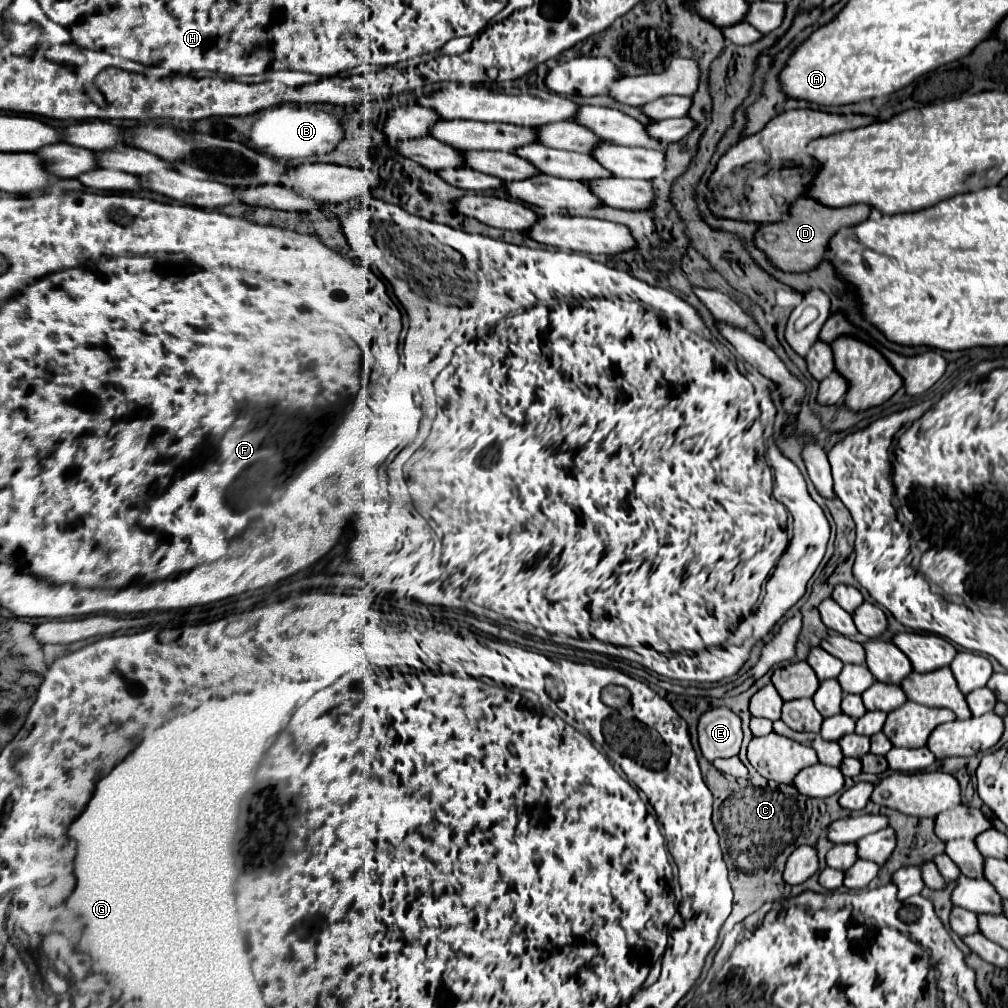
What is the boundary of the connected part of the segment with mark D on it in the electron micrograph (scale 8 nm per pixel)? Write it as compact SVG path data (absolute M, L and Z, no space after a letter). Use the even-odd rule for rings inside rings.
M799 198L795 204L791 204L791 212L779 222L779 224L767 224L761 226L755 232L755 246L765 252L767 260L781 272L807 272L813 270L819 260L823 260L823 252L827 252L829 238L845 228L859 224L861 220L867 220L871 214L871 208L865 204L855 204L855 206L843 206L843 208L825 208L817 204L815 200Z

